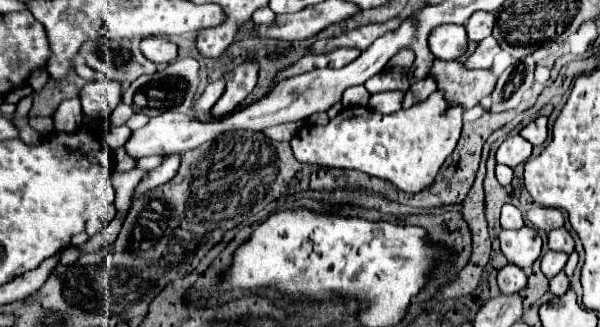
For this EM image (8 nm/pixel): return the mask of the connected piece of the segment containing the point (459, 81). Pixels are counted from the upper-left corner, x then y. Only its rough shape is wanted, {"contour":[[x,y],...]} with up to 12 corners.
{"contour":[[435,59],[431,75],[465,111],[491,95],[497,75]]}

